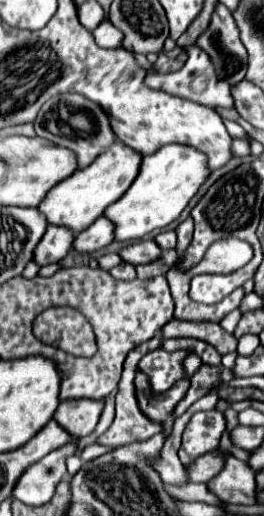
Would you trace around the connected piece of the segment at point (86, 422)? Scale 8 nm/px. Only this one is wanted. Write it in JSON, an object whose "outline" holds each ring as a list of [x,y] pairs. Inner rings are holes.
{"outline":[[[92,399],[62,401],[54,413],[54,421],[58,421],[60,427],[72,433],[72,437],[80,439],[94,431],[102,407],[104,407],[102,401],[92,401]]]}

